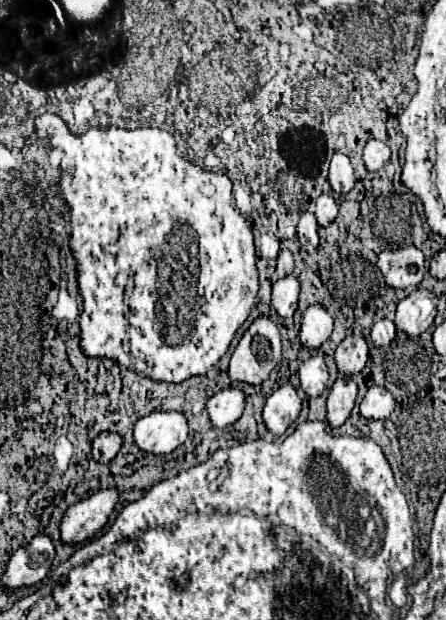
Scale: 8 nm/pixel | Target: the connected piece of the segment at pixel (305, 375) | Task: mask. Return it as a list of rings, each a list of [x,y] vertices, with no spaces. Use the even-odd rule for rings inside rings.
[[[321,355],[311,357],[299,367],[301,389],[305,391],[307,397],[319,397],[327,387],[327,379],[329,379],[329,373]]]

